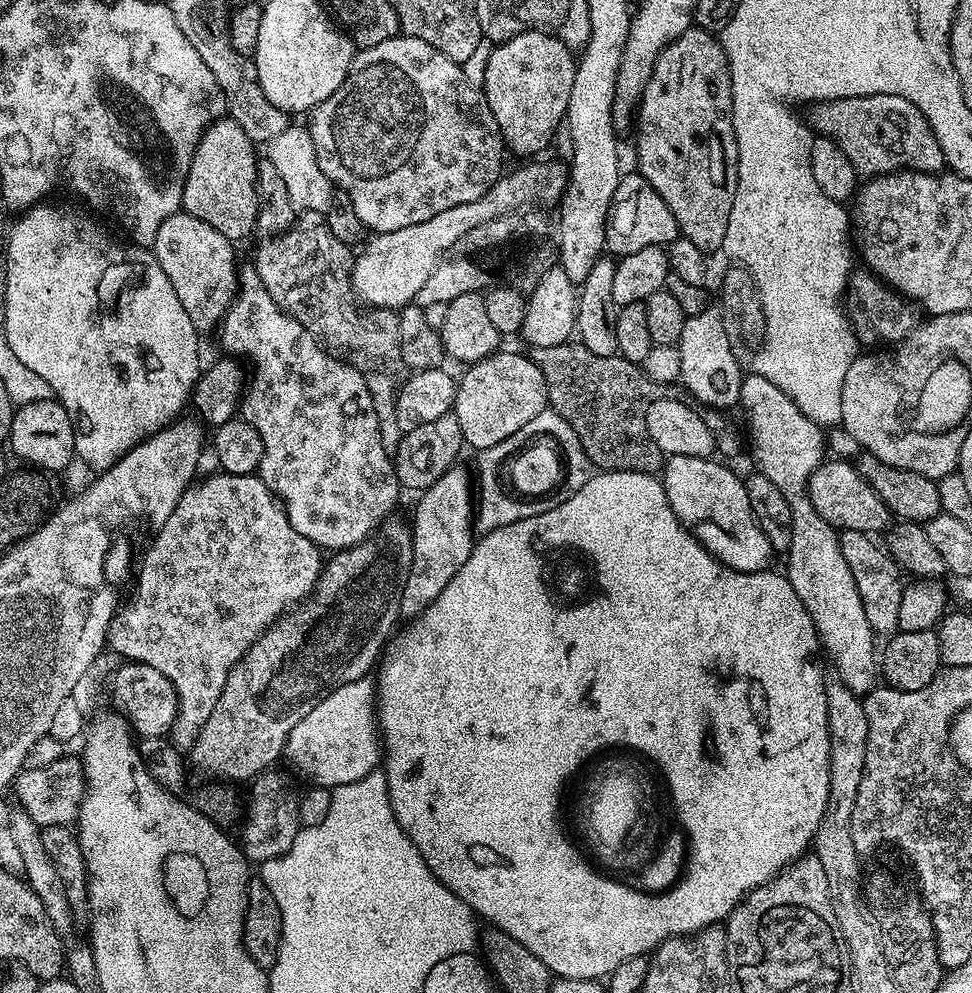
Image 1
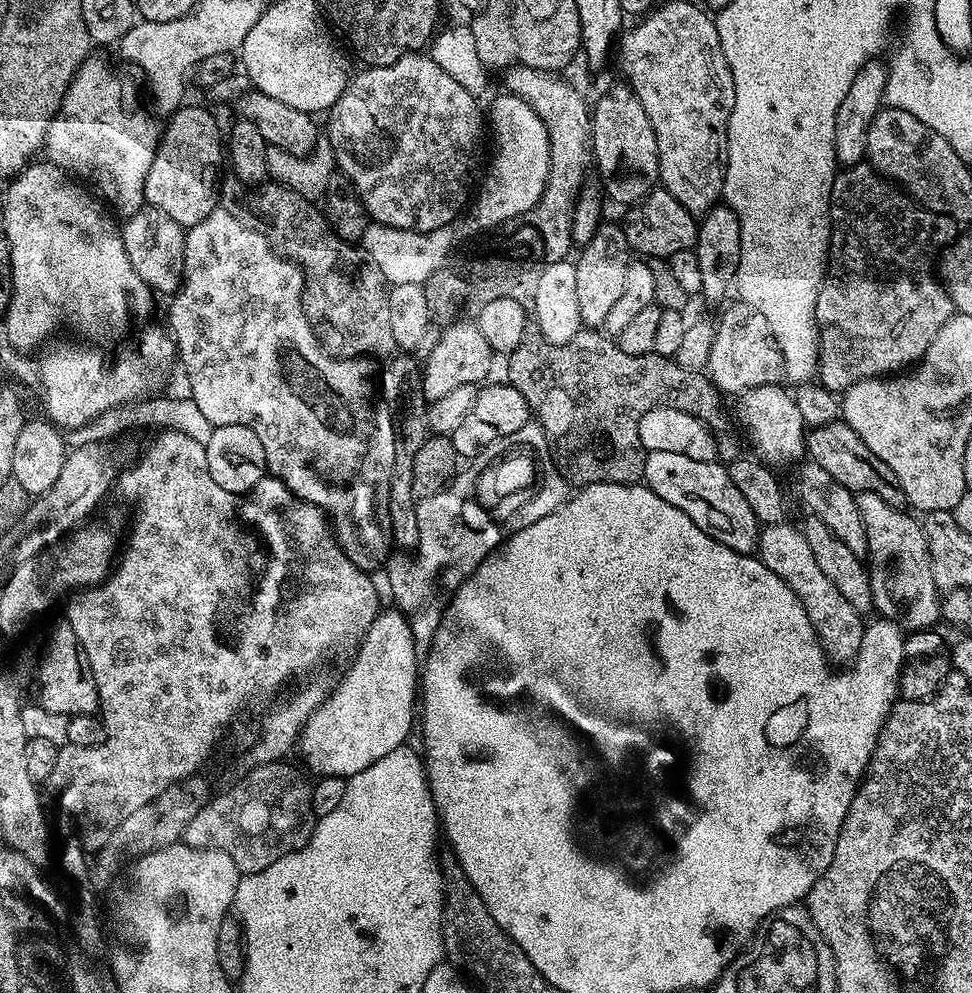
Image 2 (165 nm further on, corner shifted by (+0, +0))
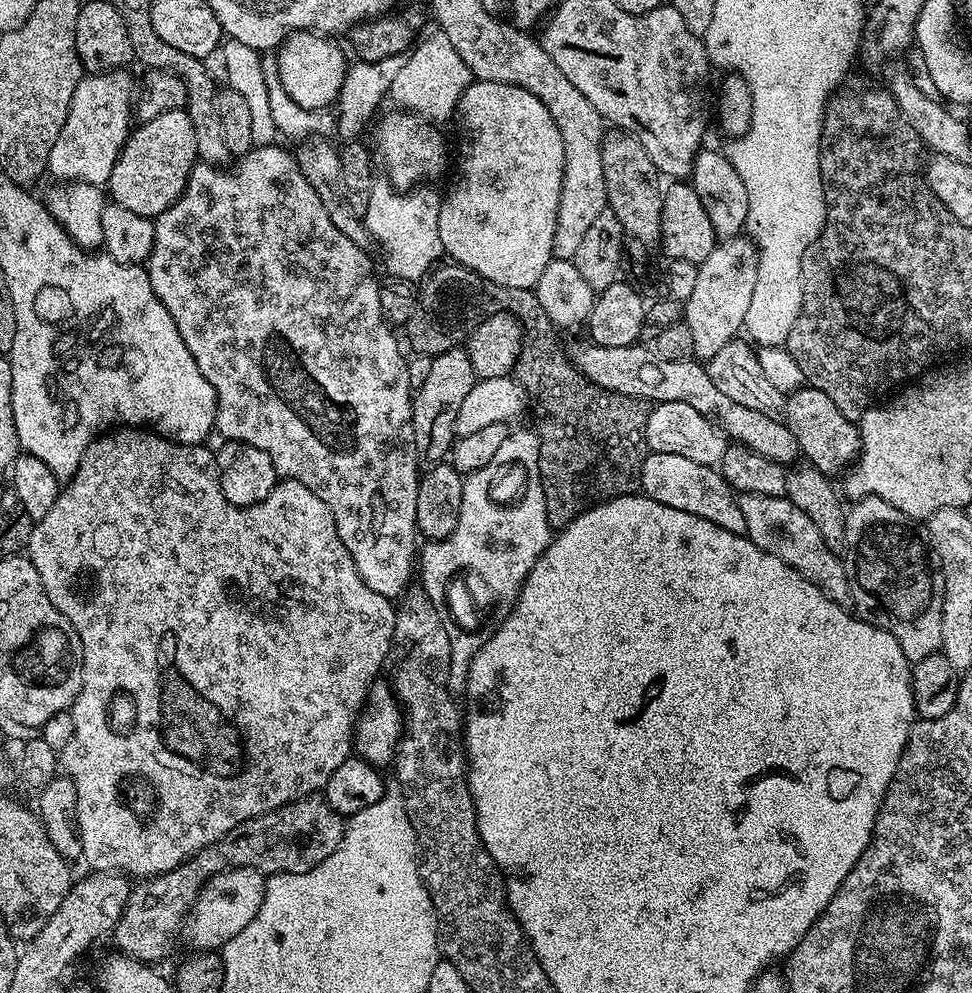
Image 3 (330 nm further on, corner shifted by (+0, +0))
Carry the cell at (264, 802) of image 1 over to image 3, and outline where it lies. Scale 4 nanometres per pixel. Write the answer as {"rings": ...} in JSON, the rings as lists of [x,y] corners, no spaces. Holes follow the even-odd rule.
{"rings":[[[313,794],[234,826],[234,830],[227,832],[219,842],[198,850],[177,868],[141,879],[128,895],[126,906],[110,933],[111,939],[116,939],[120,947],[117,949],[123,955],[133,956],[149,966],[155,965],[155,960],[164,960],[171,954],[172,939],[181,935],[184,921],[196,900],[195,891],[172,892],[172,880],[176,884],[203,886],[211,876],[225,872],[227,868],[253,868],[265,874],[302,874],[338,850],[345,823],[345,817],[330,810],[323,795]]]}

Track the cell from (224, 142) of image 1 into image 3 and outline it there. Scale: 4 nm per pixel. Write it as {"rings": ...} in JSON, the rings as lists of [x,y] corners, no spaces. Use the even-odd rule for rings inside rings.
{"rings":[[[175,108],[163,112],[131,129],[128,141],[114,162],[114,170],[110,170],[107,195],[111,203],[126,206],[126,210],[134,210],[139,216],[161,216],[184,192],[192,167],[197,163],[194,126],[187,111]]]}

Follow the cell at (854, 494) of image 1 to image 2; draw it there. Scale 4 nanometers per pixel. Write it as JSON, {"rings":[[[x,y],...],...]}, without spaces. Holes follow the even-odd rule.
{"rings":[[[862,492],[856,496],[856,502],[864,516],[866,542],[868,543],[867,563],[871,571],[892,572],[896,568],[896,576],[869,575],[868,581],[872,587],[872,607],[883,619],[899,624],[901,629],[909,633],[922,632],[933,627],[932,624],[942,616],[942,596],[934,582],[934,570],[930,570],[930,550],[926,546],[924,529],[921,521],[915,515],[907,516],[907,511],[890,506],[878,498],[873,492]]]}

